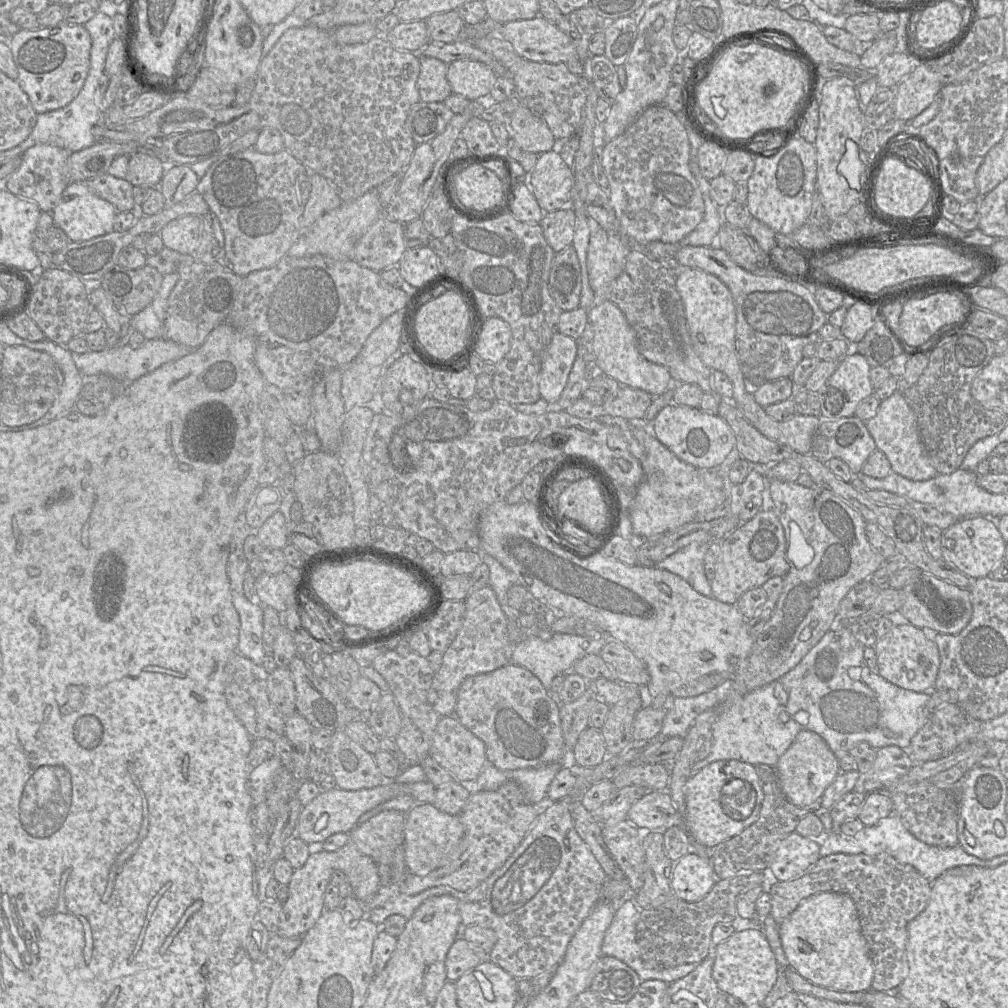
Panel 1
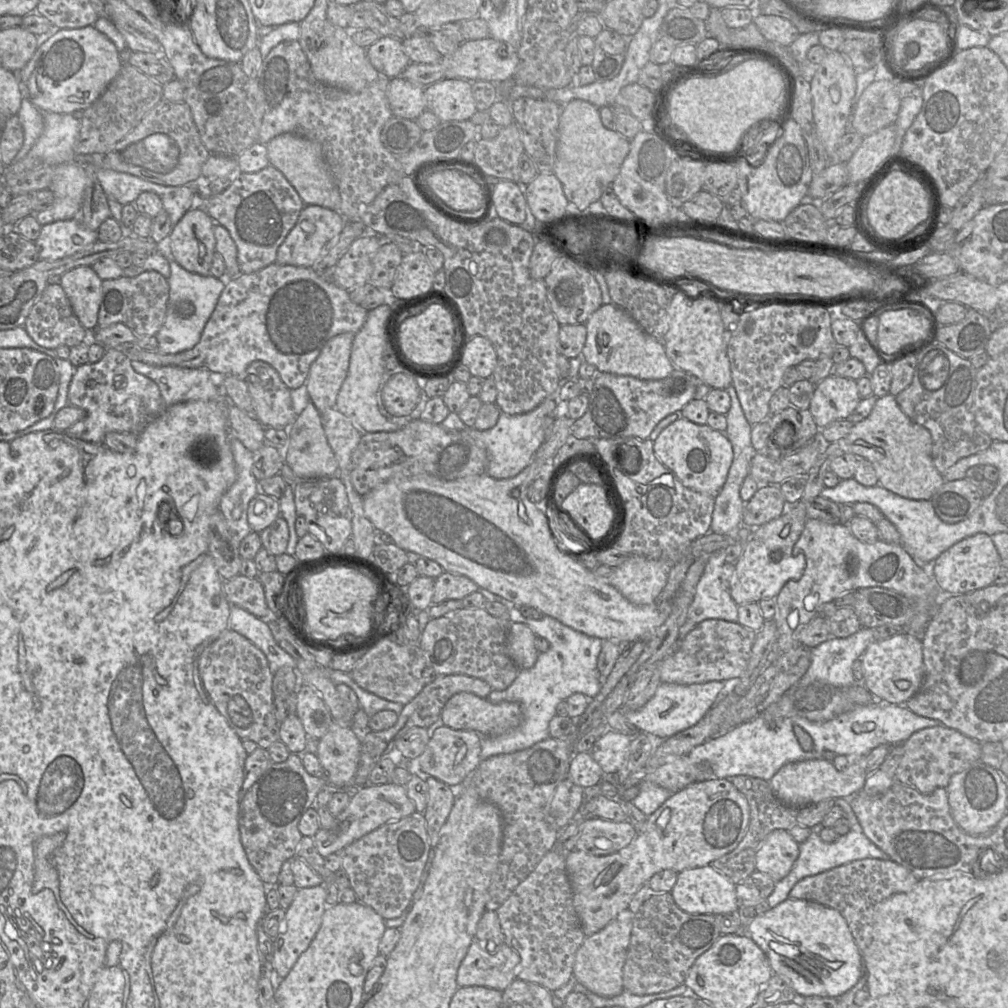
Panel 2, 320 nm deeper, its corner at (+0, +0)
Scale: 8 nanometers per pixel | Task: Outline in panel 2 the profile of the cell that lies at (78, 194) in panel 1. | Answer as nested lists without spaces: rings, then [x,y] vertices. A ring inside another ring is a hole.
[[[79,218],[42,225],[34,242],[40,260],[55,261],[71,256],[98,241],[98,231],[82,225]]]

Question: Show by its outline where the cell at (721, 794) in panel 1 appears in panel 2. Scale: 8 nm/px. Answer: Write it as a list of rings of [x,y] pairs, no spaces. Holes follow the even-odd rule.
[[[713,778],[696,782],[672,794],[647,819],[632,842],[621,850],[605,855],[594,856],[574,849],[566,856],[566,870],[573,893],[573,905],[579,917],[585,936],[591,936],[629,907],[638,890],[650,878],[663,870],[677,873],[685,869],[707,865],[733,851],[745,837],[750,822],[750,808],[746,797],[733,785],[730,779]]]

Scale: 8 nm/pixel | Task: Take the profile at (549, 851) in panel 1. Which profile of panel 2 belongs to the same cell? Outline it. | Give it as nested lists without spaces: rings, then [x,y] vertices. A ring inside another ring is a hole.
[[[555,849],[546,853],[535,869],[496,910],[505,943],[514,948],[521,958],[516,978],[536,983],[550,992],[564,986],[573,975],[576,953],[586,937],[573,905],[572,888],[566,870],[566,853]]]

